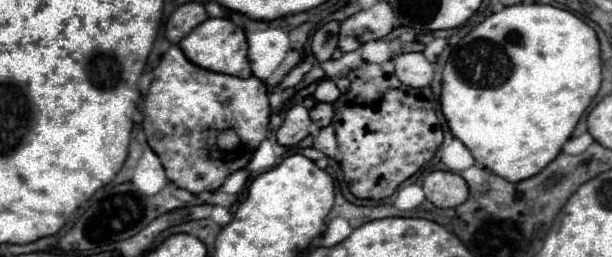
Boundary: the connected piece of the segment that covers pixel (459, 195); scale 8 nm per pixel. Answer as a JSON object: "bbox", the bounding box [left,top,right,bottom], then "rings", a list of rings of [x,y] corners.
{"bbox":[423,171,469,209],"rings":[[[451,171],[429,173],[423,179],[423,191],[425,191],[425,197],[435,207],[441,207],[441,209],[457,207],[469,195],[469,187],[467,187],[465,179],[457,173],[451,173]]]}

